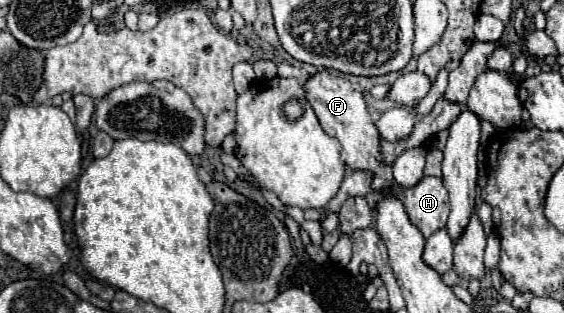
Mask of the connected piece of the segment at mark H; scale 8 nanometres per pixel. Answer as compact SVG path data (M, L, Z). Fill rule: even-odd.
M423 176L415 186L403 190L403 204L411 222L429 238L435 230L445 228L451 206L449 192L441 178Z

